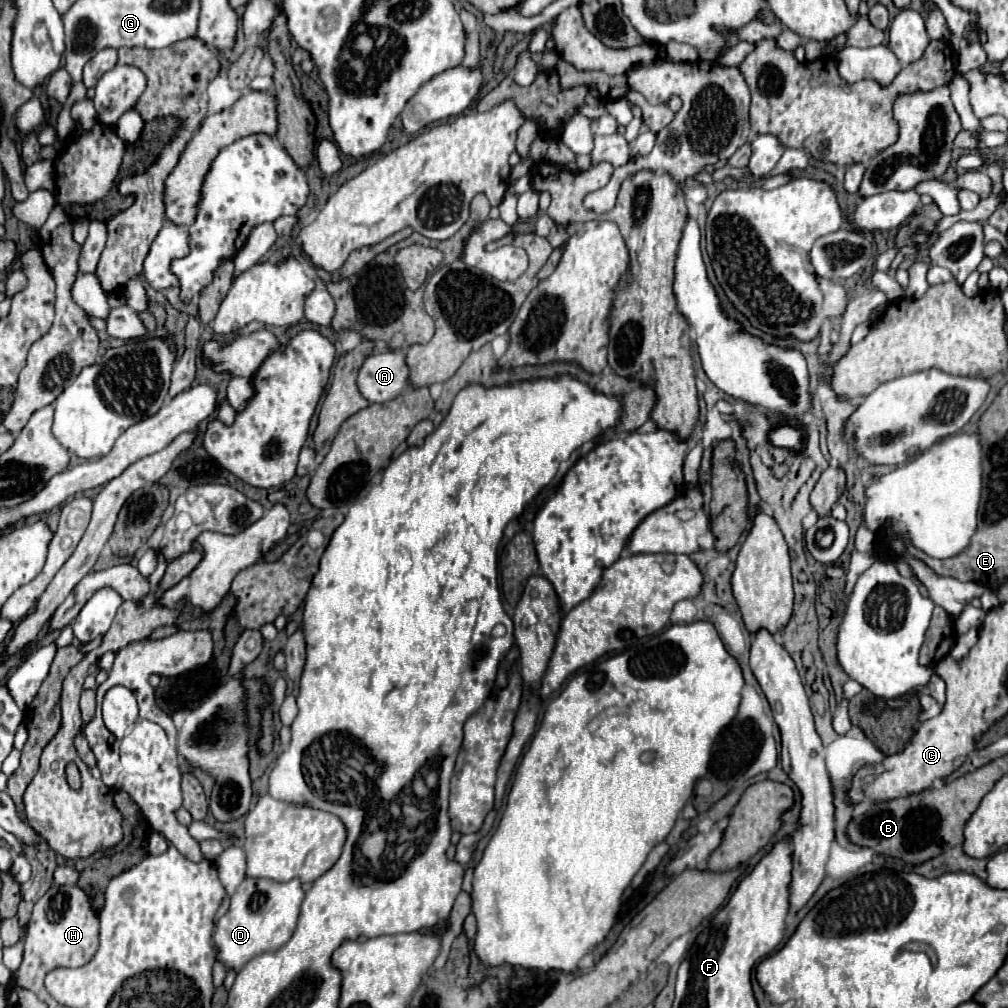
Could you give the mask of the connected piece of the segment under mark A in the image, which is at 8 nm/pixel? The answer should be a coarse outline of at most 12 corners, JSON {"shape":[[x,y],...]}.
{"shape":[[403,350],[377,352],[359,370],[359,392],[389,402],[409,386]]}

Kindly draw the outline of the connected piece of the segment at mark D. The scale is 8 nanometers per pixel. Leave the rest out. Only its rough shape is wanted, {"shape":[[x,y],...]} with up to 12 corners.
{"shape":[[245,878],[213,932],[217,960],[241,970],[293,934],[299,878]]}

